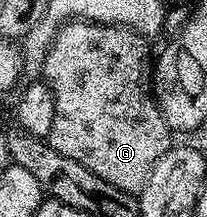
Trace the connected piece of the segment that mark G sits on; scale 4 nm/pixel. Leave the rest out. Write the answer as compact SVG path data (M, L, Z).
M73 19L65 21L57 28L56 36L52 38L52 46L48 49L42 70L43 80L54 95L54 123L50 123L50 131L46 138L48 144L54 147L54 151L66 155L66 159L74 159L78 163L82 163L82 167L94 171L94 175L98 175L98 179L106 179L106 183L114 183L114 187L133 195L139 194L154 167L154 163L158 163L158 159L162 159L162 155L166 155L166 151L171 149L174 144L173 130L168 128L166 119L160 114L160 107L156 104L154 96L154 49L152 53L152 49L148 45L151 45L149 38L135 33L133 29L123 29L121 25L99 25L96 21Z

